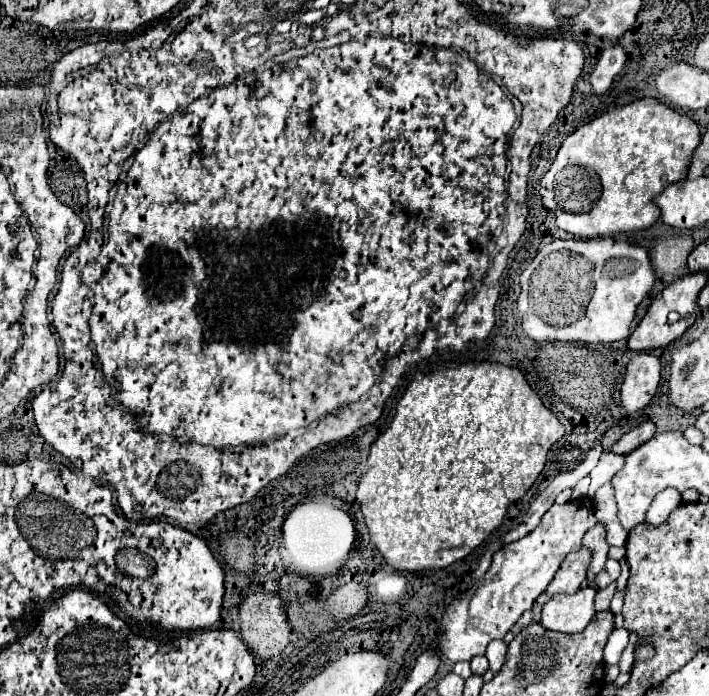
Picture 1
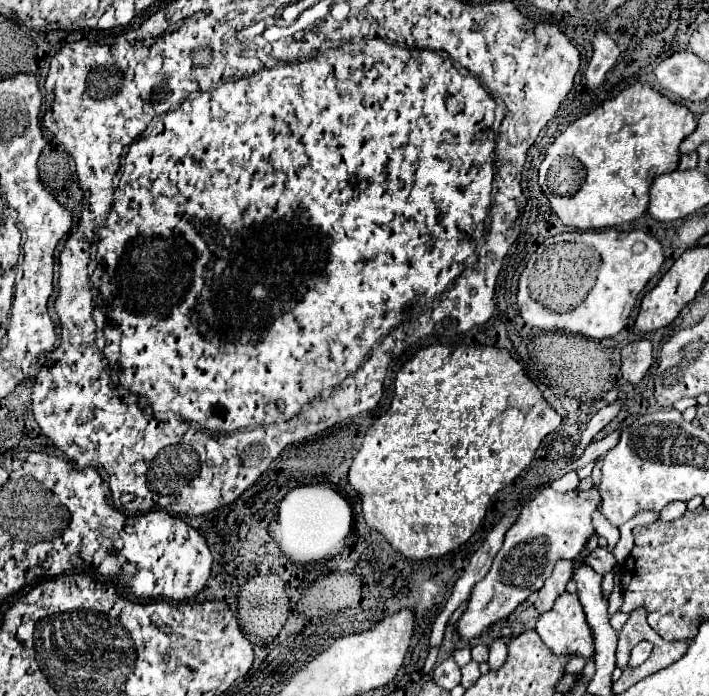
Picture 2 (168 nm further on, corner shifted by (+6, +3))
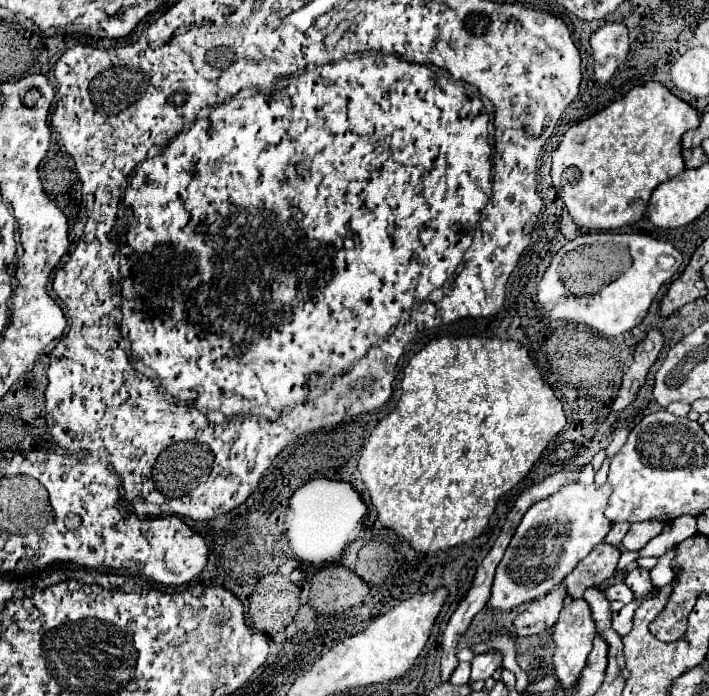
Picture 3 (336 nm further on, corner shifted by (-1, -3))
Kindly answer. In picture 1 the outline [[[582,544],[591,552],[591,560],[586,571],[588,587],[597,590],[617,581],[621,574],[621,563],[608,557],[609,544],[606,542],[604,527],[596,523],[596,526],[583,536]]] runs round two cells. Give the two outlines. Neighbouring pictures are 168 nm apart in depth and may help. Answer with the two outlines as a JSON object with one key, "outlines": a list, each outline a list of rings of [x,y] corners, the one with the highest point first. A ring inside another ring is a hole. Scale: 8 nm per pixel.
{"outlines":[[[[596,523],[596,526],[588,530],[588,533],[583,536],[582,544],[584,548],[591,552],[591,560],[588,565],[588,571],[586,571],[588,587],[597,590],[596,575],[601,572],[609,558],[609,544],[606,542],[604,527],[600,523]]],[[[608,558],[604,568],[596,575],[595,583],[597,589],[607,587],[611,582],[617,581],[621,574],[621,563],[618,560]]]]}

